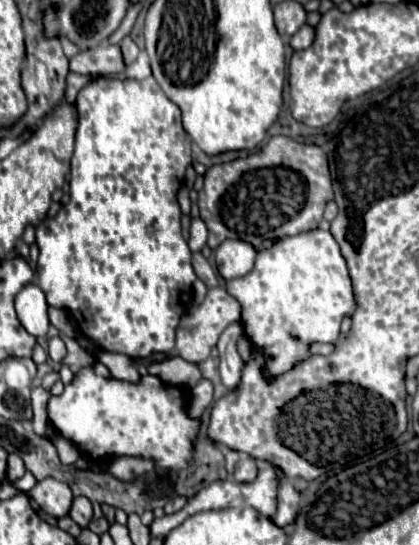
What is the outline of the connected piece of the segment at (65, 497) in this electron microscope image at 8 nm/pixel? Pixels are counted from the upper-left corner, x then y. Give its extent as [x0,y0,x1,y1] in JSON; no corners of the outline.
[29,479,73,519]

